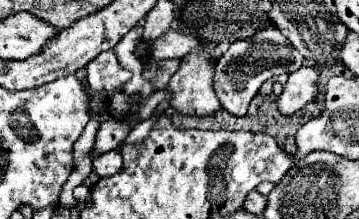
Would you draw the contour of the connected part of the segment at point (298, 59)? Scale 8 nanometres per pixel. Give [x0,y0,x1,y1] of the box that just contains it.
[214,26,304,116]

